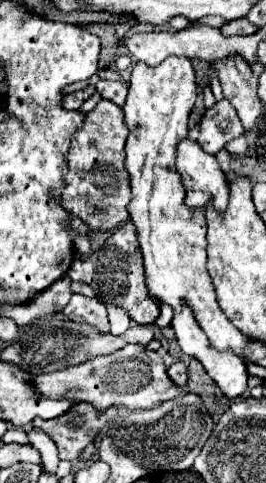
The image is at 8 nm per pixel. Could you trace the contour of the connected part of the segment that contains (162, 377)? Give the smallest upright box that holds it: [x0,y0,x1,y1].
[33,345,189,413]

